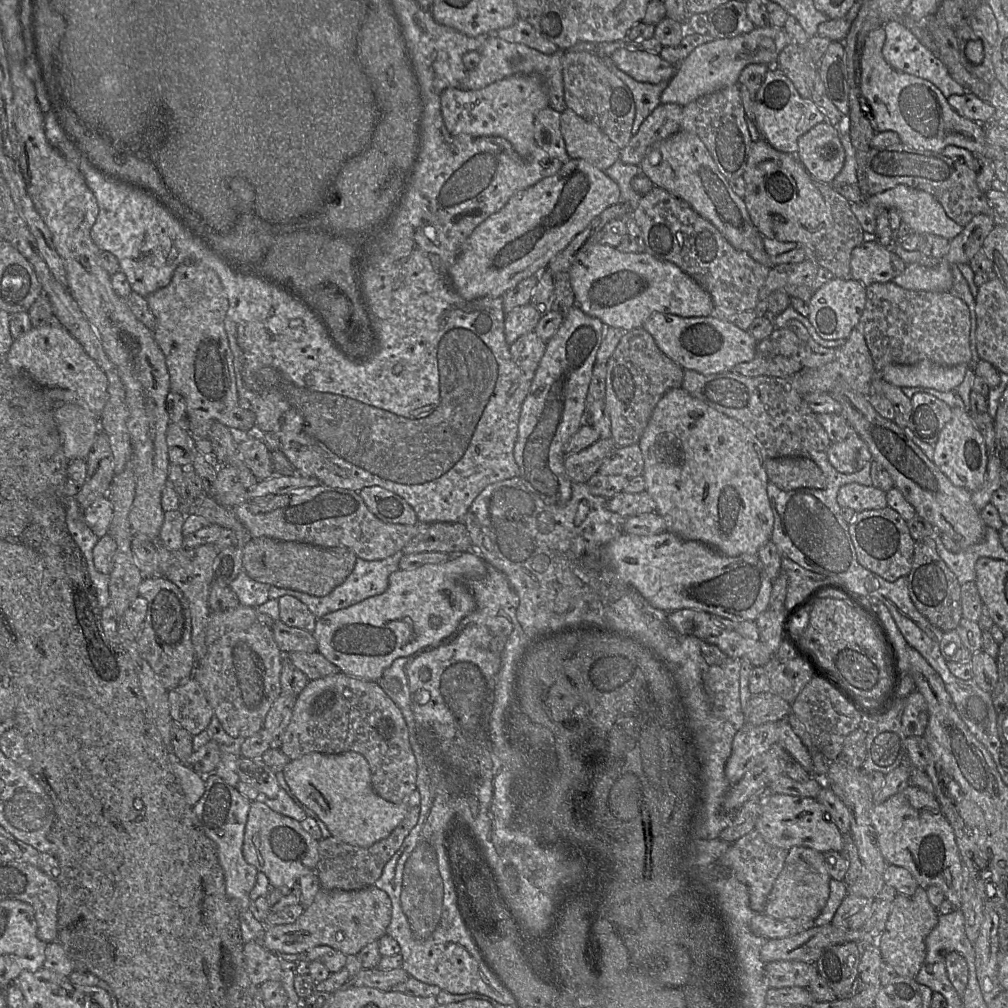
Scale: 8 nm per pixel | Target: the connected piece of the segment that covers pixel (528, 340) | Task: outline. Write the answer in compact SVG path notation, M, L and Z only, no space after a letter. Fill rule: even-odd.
M531 331L520 336L509 348L514 362L532 381L544 355L546 343L536 335L535 331Z

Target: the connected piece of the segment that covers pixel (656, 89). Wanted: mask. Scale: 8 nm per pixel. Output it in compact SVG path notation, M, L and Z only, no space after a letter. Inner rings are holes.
M604 56L601 57L601 59L608 66L608 68L627 85L627 87L632 92L636 104L636 114L632 126L632 135L635 135L644 120L658 105L661 104L661 94L667 87L668 82L660 82L658 84L639 82L617 68L611 57Z

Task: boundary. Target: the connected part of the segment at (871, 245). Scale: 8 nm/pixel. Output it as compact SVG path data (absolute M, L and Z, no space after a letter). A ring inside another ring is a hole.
M865 238L850 254L851 277L867 286L874 282L891 282L907 264L875 239Z

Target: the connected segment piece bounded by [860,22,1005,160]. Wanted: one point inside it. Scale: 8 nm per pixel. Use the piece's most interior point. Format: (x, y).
(918, 112)

